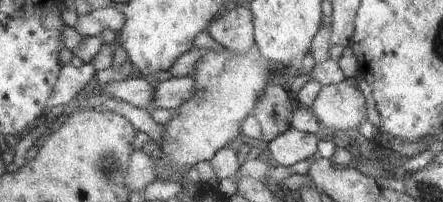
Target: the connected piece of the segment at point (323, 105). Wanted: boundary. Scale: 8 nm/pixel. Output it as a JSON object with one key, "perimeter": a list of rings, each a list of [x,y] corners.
{"perimeter":[[[342,82],[321,86],[310,110],[332,131],[357,130],[362,119],[367,118],[365,104],[357,88]]]}

